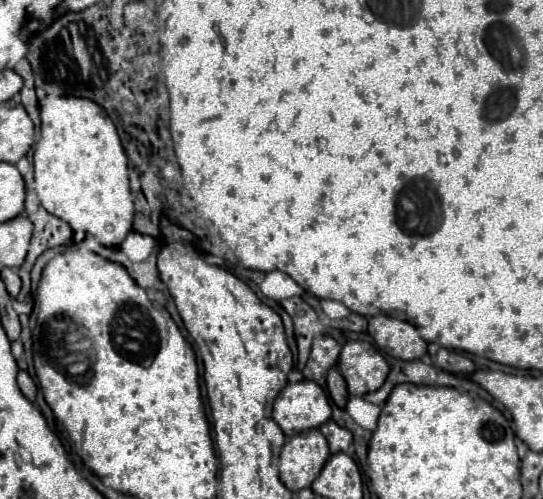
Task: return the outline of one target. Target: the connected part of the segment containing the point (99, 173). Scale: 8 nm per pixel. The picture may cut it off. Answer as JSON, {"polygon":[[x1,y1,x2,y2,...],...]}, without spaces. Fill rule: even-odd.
{"polygon":[[54,97,46,99,40,107,40,139,34,147,36,155,36,195,52,215,66,219,74,231,92,233,102,245,118,247,132,231,134,201,128,187,128,157,116,127,110,117,102,113,98,103,82,97]]}

